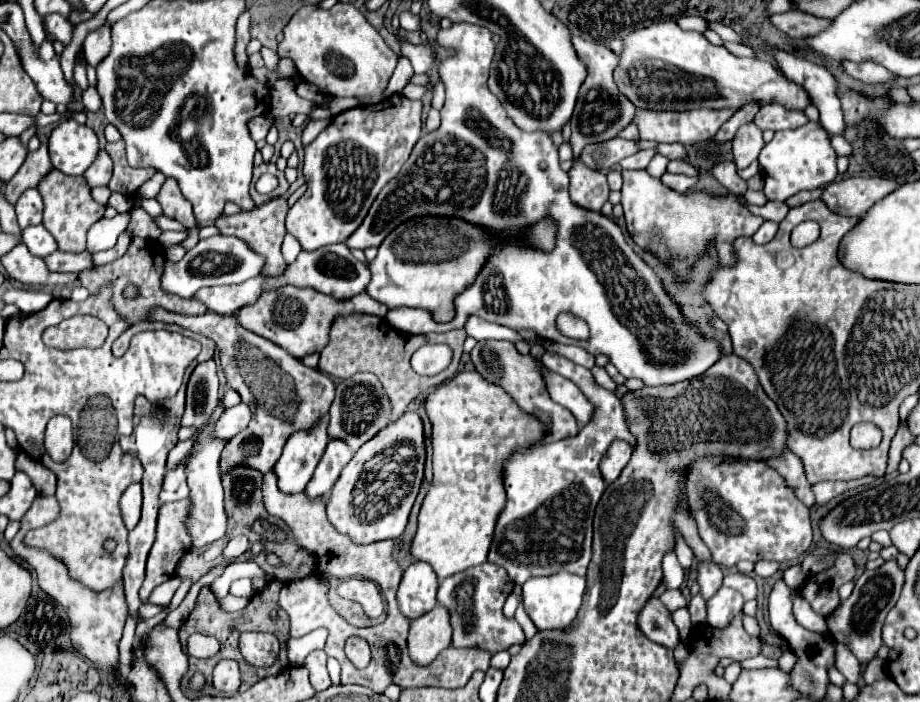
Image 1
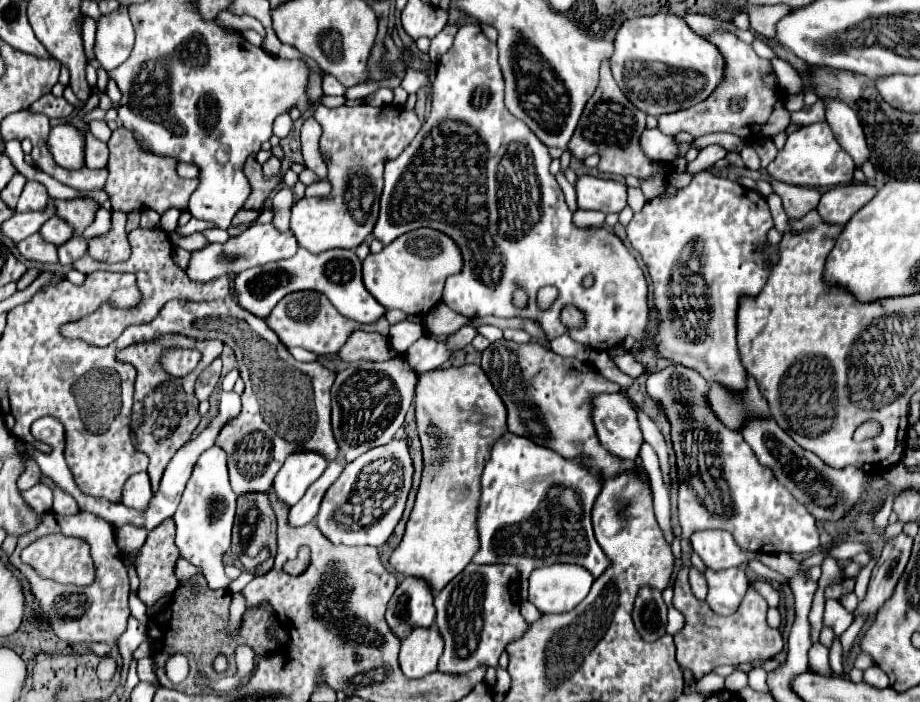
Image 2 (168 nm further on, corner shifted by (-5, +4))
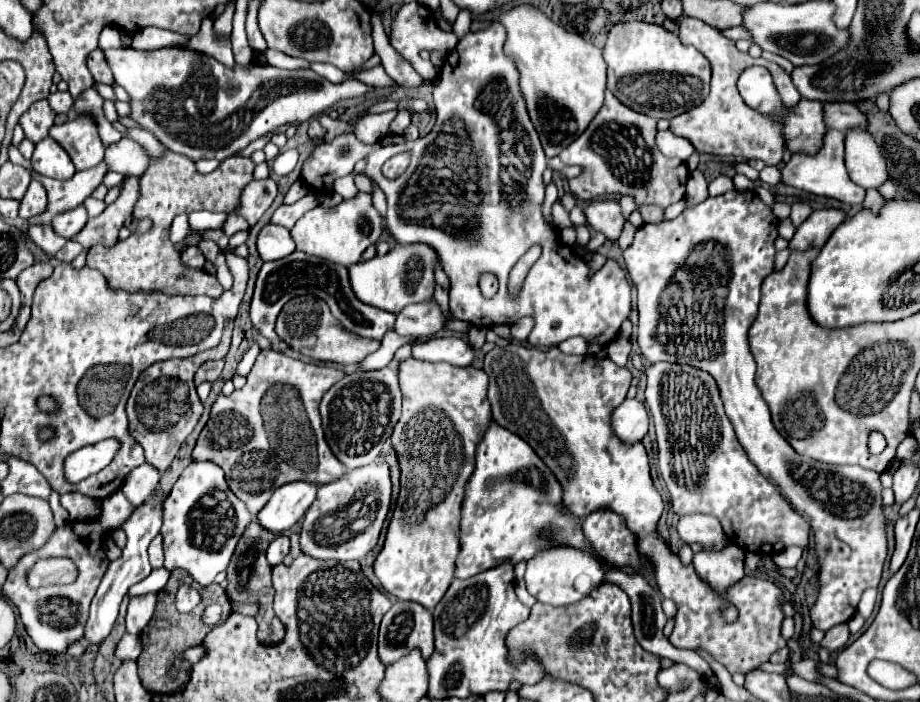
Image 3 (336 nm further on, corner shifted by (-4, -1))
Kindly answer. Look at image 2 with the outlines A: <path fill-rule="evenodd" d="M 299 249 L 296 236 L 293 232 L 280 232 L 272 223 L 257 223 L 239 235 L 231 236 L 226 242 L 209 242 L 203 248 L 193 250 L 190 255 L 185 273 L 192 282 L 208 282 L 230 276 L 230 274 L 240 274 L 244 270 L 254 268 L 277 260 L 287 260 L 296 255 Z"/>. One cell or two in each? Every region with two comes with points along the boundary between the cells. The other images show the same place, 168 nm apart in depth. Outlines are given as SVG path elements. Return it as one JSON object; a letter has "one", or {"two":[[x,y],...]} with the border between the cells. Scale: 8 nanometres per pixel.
{"A":"one"}

